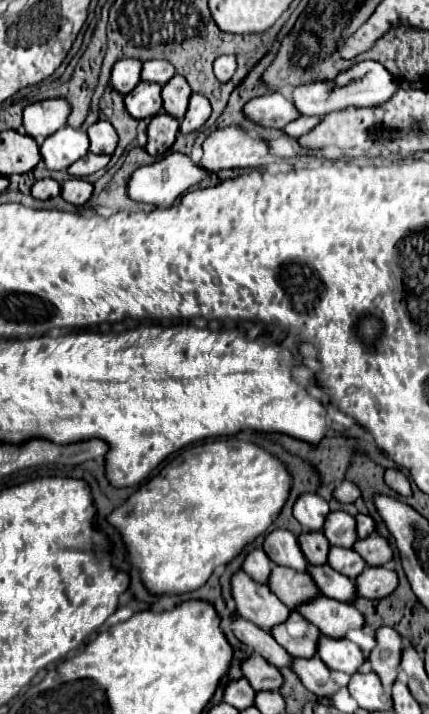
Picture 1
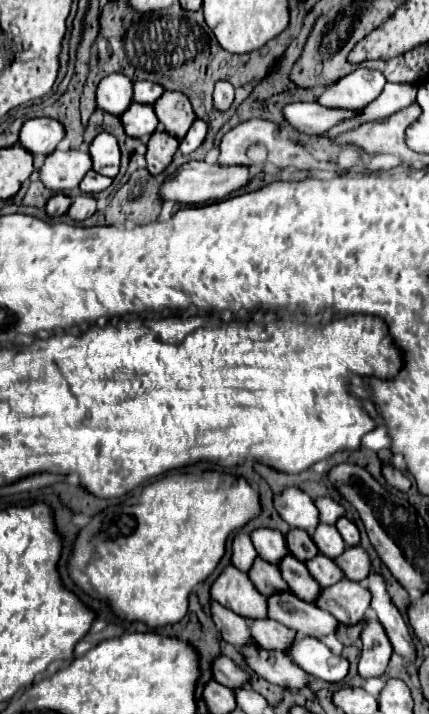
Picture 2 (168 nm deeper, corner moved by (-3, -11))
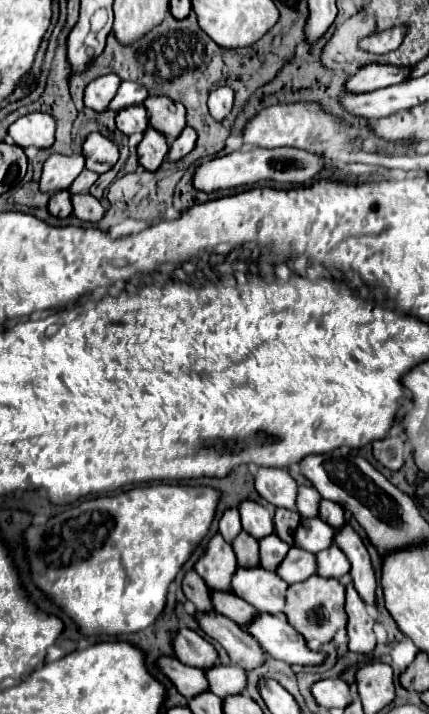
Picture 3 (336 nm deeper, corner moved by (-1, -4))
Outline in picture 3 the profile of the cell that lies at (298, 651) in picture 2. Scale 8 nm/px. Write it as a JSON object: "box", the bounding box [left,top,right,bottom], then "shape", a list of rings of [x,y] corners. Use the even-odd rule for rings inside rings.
{"box":[246,613,326,665],"shape":[[[258,613],[250,623],[246,623],[246,631],[270,657],[286,661],[288,665],[320,665],[326,659],[324,653],[310,651],[304,637],[280,615]]]}

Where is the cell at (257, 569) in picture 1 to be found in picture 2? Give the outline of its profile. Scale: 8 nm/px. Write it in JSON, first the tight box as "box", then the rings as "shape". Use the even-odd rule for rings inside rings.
{"box":[232,534,256,574],"shape":[[[238,534],[236,538],[234,538],[234,544],[232,544],[232,562],[234,562],[234,566],[240,570],[240,572],[244,572],[244,574],[248,574],[248,570],[252,568],[252,564],[254,564],[254,560],[256,560],[256,550],[254,550],[254,544],[252,544],[252,540],[250,540],[250,536],[246,536],[246,534]]]}

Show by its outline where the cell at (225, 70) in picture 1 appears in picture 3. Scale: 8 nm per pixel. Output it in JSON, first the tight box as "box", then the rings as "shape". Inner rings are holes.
{"box":[208,87,234,121],"shape":[[[218,87],[216,91],[210,93],[210,99],[208,99],[208,109],[210,109],[210,115],[216,119],[216,121],[222,121],[230,111],[232,111],[232,103],[234,103],[234,93],[230,87]]]}

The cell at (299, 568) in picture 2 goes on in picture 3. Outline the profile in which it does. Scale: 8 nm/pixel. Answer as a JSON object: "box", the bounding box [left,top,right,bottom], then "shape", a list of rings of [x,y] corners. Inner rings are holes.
{"box":[258,533,290,571],"shape":[[[276,533],[272,537],[262,537],[258,545],[260,545],[260,565],[270,571],[274,571],[280,565],[280,561],[286,557],[290,549],[290,545],[286,545],[280,537],[276,537]]]}

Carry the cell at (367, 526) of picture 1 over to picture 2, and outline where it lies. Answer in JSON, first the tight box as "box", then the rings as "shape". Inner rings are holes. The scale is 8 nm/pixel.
{"box":[336,518,360,546],"shape":[[[342,518],[342,520],[336,522],[336,528],[340,530],[340,534],[342,534],[342,538],[344,538],[344,542],[348,546],[360,544],[360,532],[358,532],[358,528],[356,528],[354,522],[350,522],[348,518]]]}

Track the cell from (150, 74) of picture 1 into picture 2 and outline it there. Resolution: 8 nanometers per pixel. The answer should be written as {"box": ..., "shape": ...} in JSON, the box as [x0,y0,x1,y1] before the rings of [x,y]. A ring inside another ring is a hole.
{"box":[134,80,164,104],"shape":[[[148,80],[134,82],[134,100],[140,104],[154,104],[164,94],[164,88],[160,84],[152,84]]]}

